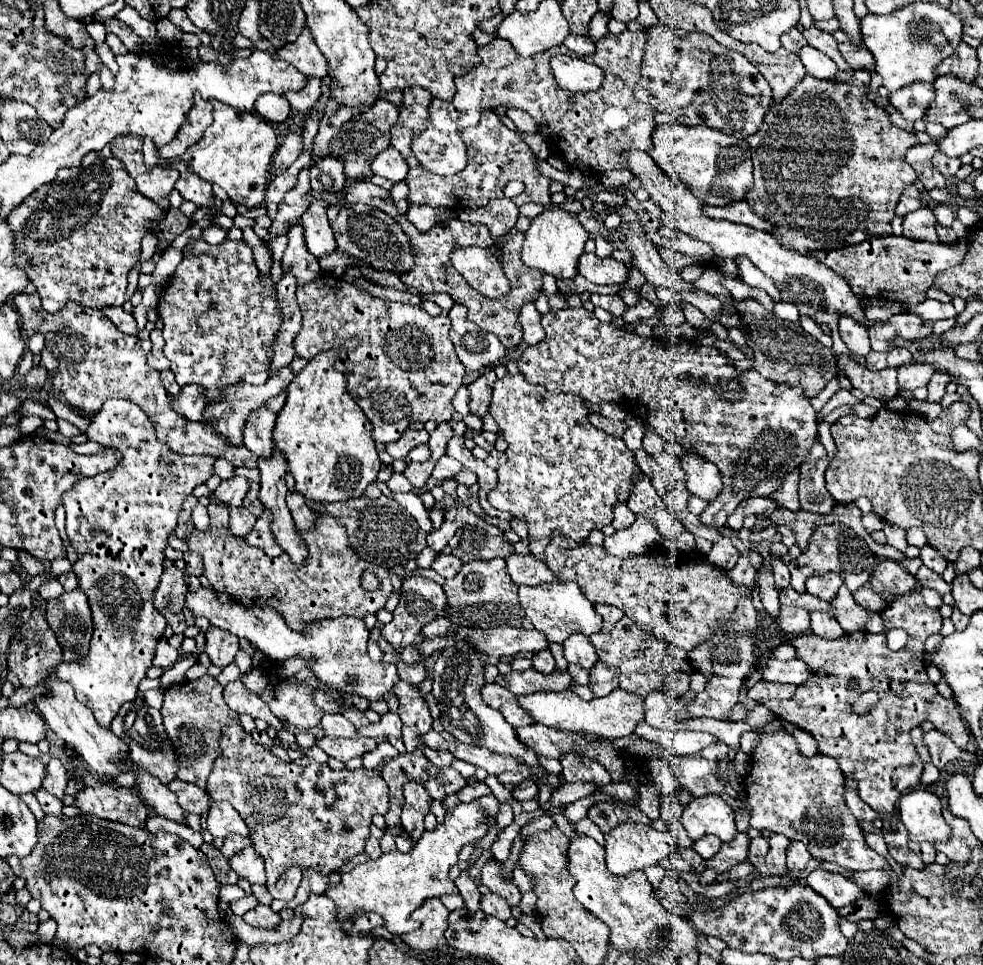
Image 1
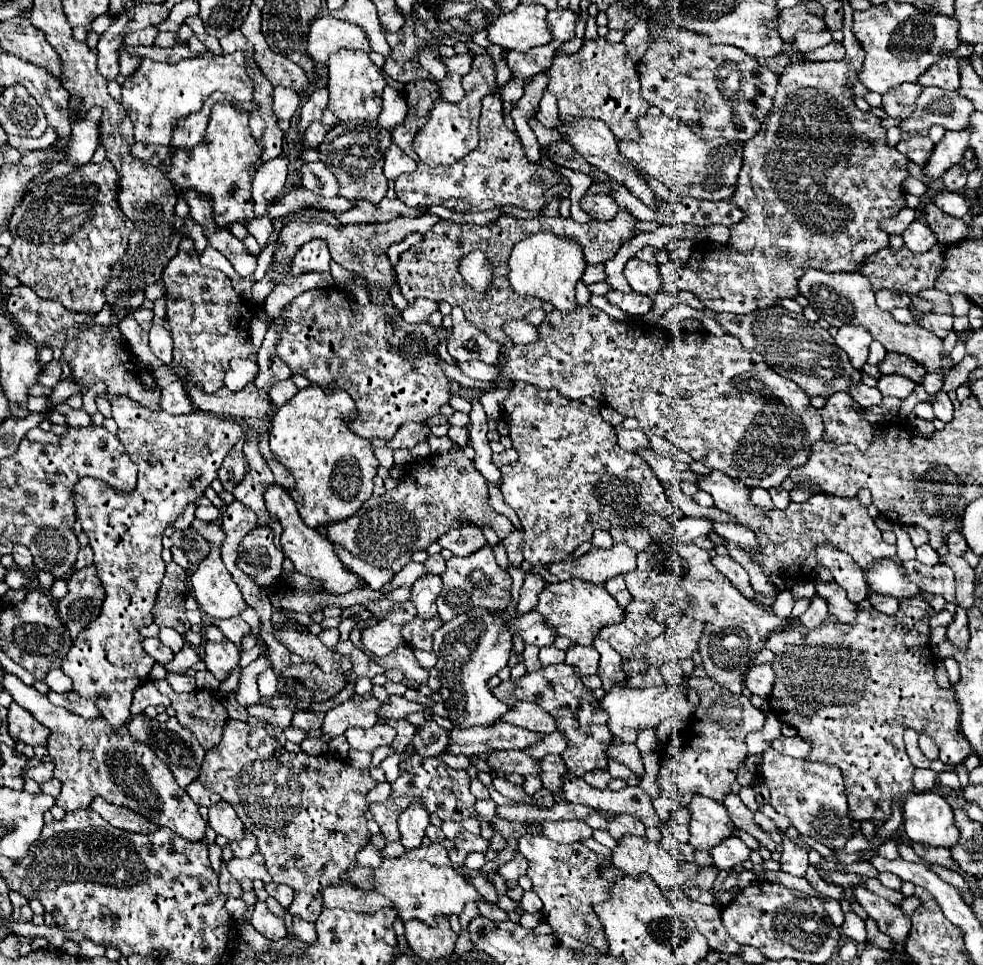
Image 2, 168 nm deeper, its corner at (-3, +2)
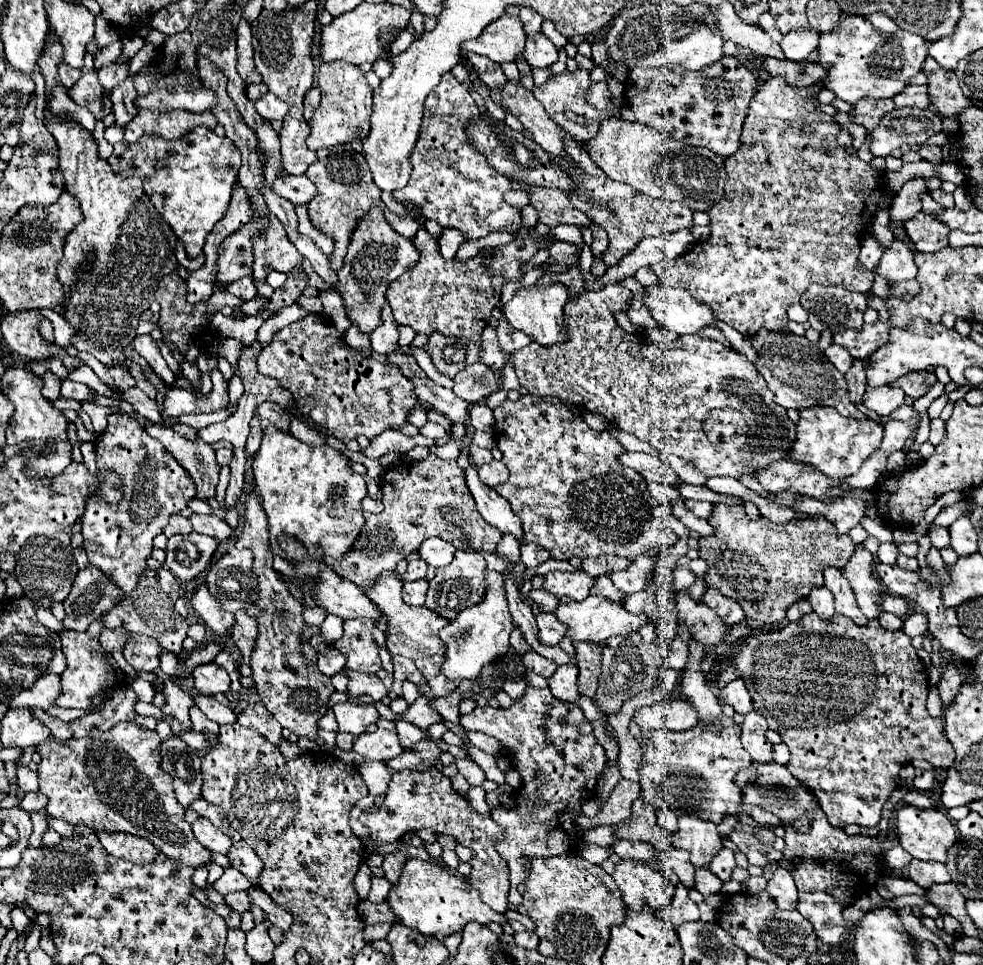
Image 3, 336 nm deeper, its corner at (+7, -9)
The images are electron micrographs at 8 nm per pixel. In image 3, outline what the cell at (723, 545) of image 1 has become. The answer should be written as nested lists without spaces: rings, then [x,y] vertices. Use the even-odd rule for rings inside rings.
[[[707,588],[705,596],[703,596],[703,602],[707,606],[711,606],[713,610],[717,610],[717,614],[725,622],[725,626],[735,626],[735,624],[741,624],[745,620],[745,614],[743,614],[741,606],[737,602],[721,596],[715,588]]]

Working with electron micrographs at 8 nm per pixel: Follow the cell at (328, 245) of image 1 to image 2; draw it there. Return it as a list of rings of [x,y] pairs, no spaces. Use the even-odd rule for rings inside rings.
[[[311,239],[295,253],[291,263],[291,273],[299,275],[305,271],[323,271],[327,273],[331,265],[331,253],[327,247],[327,241],[323,239]]]

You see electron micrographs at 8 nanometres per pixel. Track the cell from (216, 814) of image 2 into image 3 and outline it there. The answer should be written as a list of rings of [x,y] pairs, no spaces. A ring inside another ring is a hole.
[[[197,818],[193,822],[193,834],[199,840],[199,844],[203,844],[211,852],[227,854],[231,848],[231,838],[223,834],[217,826],[213,826],[207,818]]]

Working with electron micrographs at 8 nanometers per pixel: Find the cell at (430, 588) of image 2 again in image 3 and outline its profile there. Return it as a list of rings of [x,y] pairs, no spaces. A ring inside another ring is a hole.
[[[417,580],[417,582],[405,582],[403,584],[403,600],[411,606],[423,606],[425,604],[425,594],[427,594],[427,580]]]

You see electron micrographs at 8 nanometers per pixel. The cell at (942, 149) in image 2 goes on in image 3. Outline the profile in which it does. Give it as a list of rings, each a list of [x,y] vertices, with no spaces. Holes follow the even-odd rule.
[[[915,178],[903,184],[903,188],[895,194],[891,208],[889,208],[891,222],[905,222],[913,218],[921,210],[921,200],[919,200],[921,192],[927,192],[923,178]]]

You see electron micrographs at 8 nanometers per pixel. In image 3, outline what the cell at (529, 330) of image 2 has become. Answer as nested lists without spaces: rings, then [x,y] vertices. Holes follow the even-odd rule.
[[[485,326],[483,336],[481,336],[481,350],[479,350],[479,362],[483,362],[487,368],[491,368],[493,372],[501,370],[505,366],[507,356],[501,352],[499,344],[497,344],[497,334],[495,328]]]

